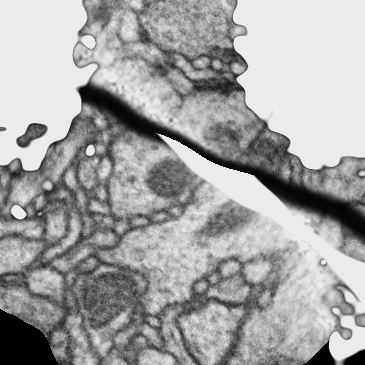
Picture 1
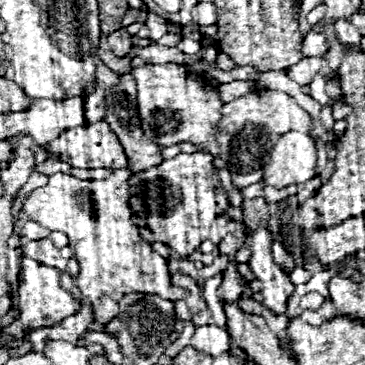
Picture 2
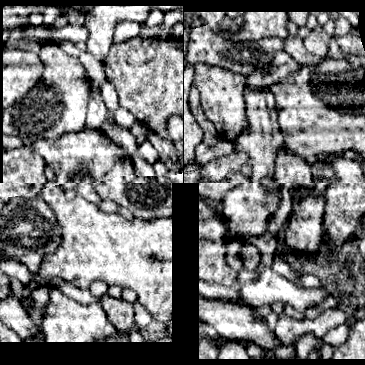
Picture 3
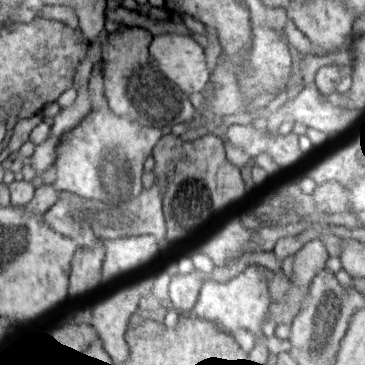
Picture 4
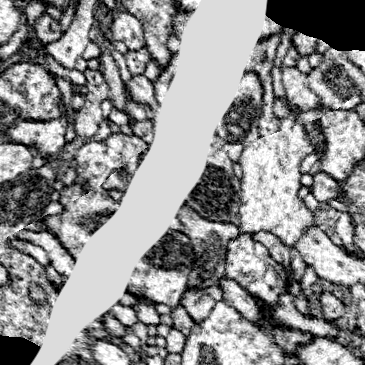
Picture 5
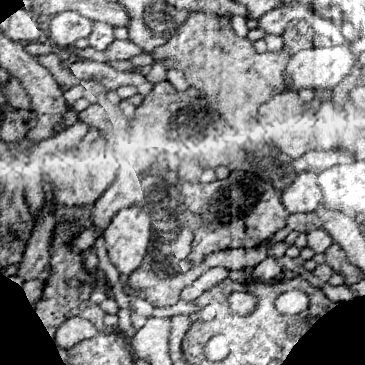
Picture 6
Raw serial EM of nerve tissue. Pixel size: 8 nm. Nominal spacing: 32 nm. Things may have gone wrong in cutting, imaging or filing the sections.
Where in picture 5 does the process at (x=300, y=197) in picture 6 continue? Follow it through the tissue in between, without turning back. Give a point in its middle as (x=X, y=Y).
(x=200, y=305)

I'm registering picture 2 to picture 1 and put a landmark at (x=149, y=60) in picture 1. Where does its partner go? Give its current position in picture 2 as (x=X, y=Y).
(x=269, y=87)

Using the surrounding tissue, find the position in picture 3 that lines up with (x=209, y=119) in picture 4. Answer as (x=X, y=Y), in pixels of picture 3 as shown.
(x=362, y=304)

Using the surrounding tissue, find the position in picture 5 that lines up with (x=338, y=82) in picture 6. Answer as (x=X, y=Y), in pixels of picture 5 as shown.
(x=323, y=278)

